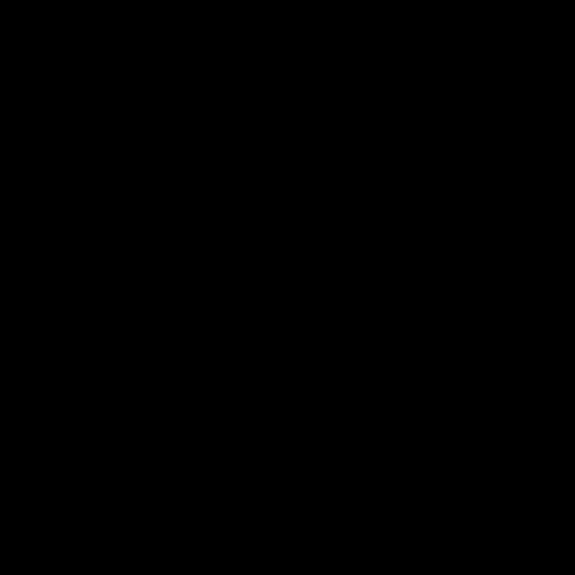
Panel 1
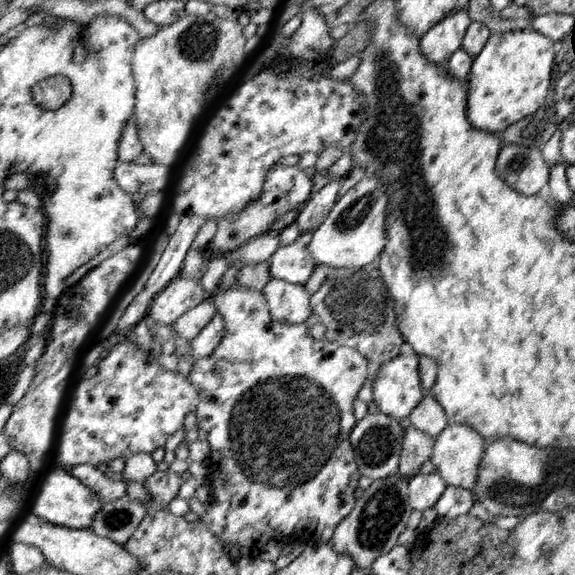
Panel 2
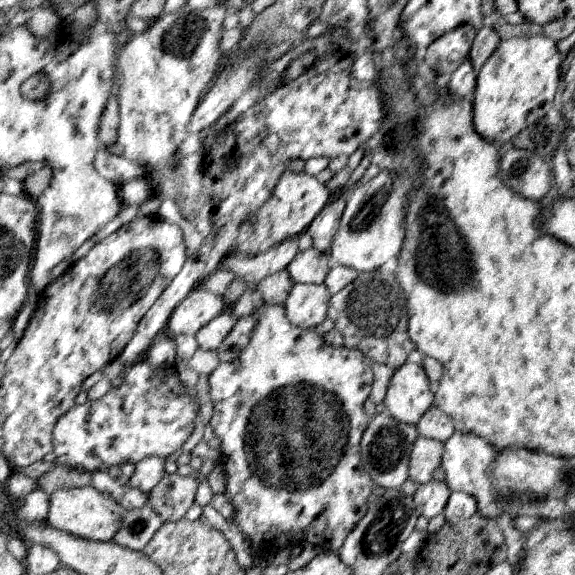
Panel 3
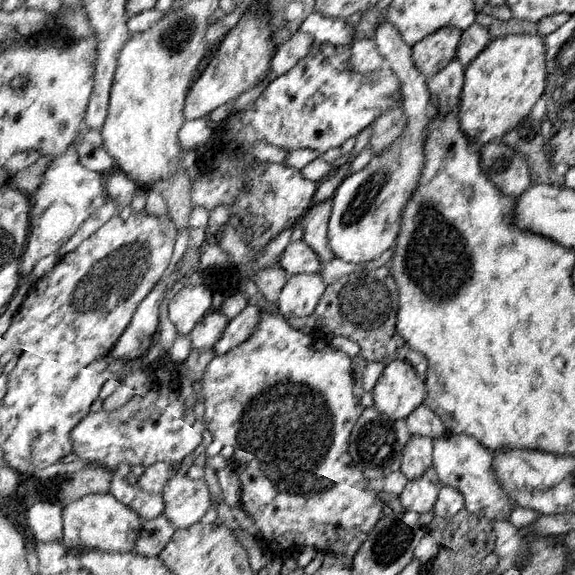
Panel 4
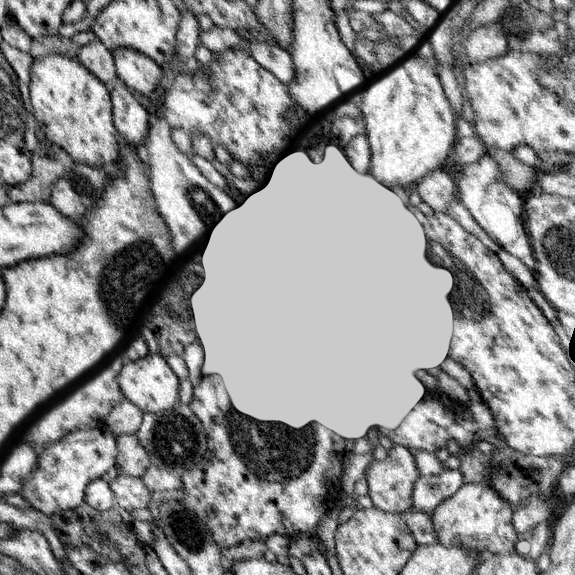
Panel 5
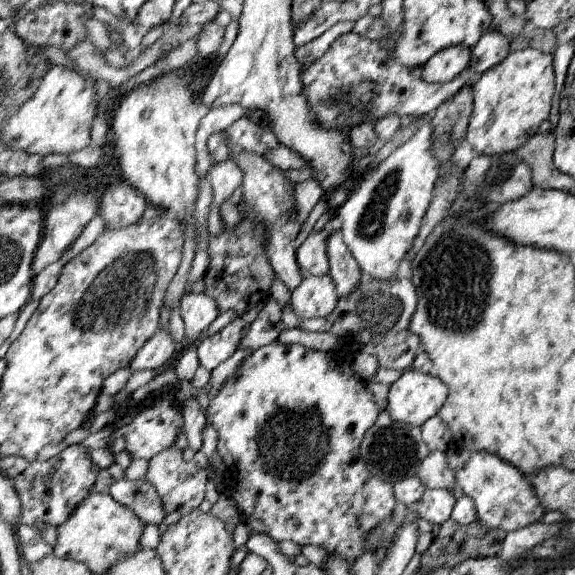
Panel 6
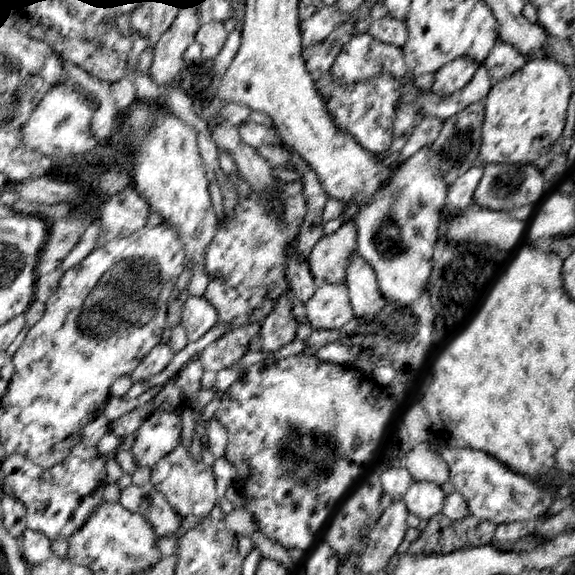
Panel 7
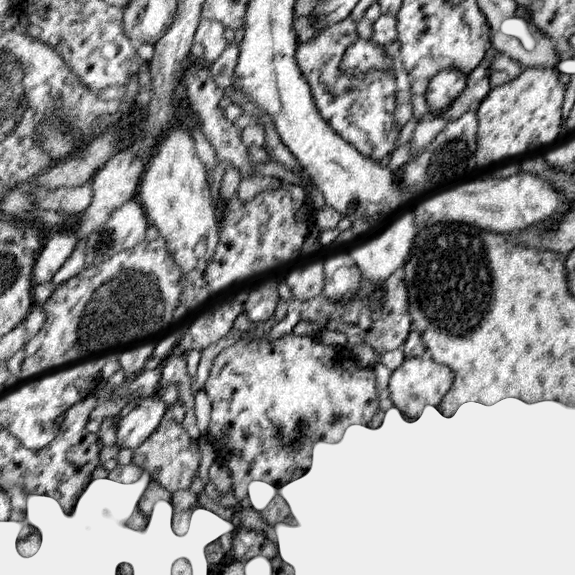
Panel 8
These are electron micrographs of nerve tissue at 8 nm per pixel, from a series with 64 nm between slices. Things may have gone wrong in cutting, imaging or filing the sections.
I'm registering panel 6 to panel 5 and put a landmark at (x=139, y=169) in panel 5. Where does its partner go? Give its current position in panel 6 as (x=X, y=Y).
(x=448, y=156)

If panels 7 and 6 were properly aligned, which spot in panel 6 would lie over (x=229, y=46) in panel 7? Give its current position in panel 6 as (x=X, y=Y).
(x=225, y=43)

